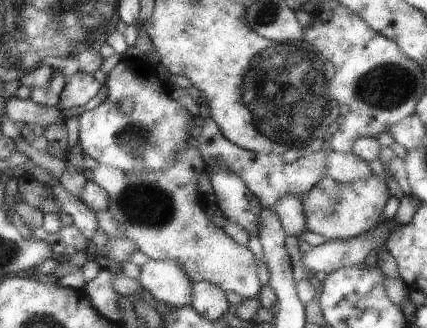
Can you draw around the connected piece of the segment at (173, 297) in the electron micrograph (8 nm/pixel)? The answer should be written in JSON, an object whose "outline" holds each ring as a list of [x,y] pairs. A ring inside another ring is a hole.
{"outline":[[[150,260],[141,267],[138,280],[141,287],[151,293],[154,301],[168,304],[175,308],[191,307],[193,300],[193,281],[175,261]]]}

